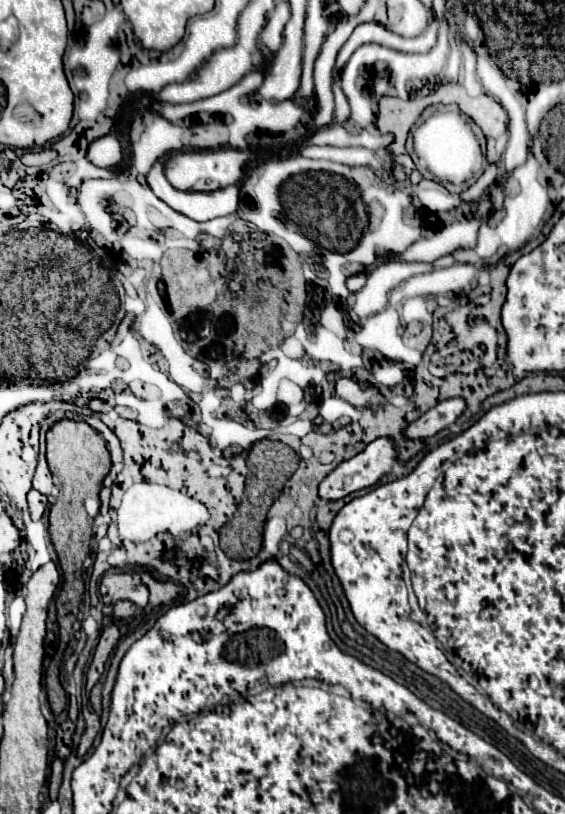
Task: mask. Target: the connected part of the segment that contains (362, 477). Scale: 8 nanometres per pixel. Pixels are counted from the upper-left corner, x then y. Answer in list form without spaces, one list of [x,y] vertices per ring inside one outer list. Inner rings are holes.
[[[391,437],[371,441],[361,453],[343,461],[319,485],[321,499],[341,499],[353,491],[375,485],[397,461],[397,445]]]

